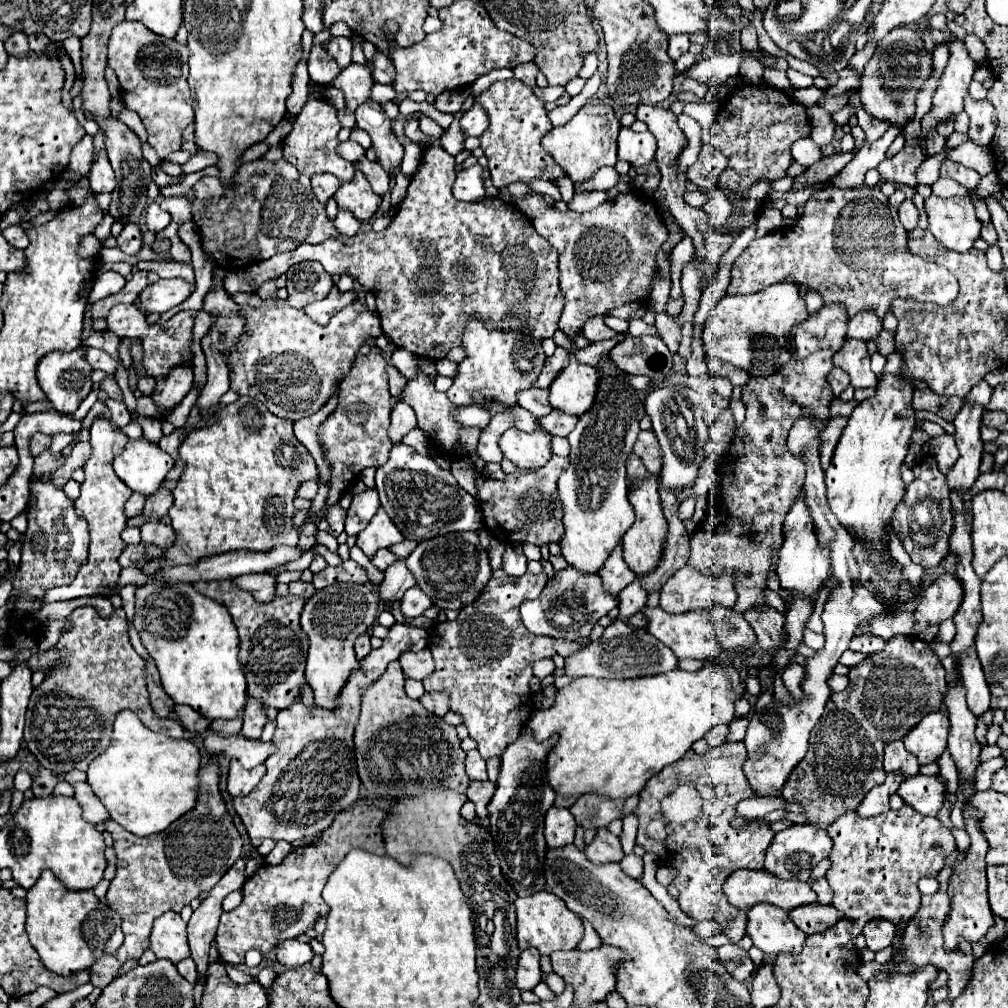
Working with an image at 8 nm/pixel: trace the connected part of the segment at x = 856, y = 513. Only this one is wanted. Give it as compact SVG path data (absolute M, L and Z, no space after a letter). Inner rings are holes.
M882 373L876 393L864 401L860 401L850 419L848 425L838 441L838 447L834 451L832 463L826 469L826 487L828 487L828 503L832 513L836 515L836 519L850 531L856 533L860 539L872 543L872 555L880 555L882 559L882 569L888 569L888 559L884 557L884 553L888 551L888 535L884 531L884 521L890 521L894 515L896 505L902 501L904 497L904 481L900 477L900 467L904 463L904 457L908 453L910 447L910 437L916 429L916 417L914 417L914 409L912 409L912 383L908 379L904 379L902 375L894 375L894 373Z

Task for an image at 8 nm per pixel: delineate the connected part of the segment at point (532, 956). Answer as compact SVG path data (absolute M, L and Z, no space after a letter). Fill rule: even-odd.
M536 949L522 951L518 959L518 969L516 969L516 987L520 991L532 991L542 981L538 959L540 959L540 953L536 953Z

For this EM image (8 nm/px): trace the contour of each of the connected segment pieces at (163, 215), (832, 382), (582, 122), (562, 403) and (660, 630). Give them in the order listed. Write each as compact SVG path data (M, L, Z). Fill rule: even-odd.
M156 201L148 205L148 209L146 209L146 227L148 227L148 231L158 233L158 231L166 229L170 225L170 221L172 221L170 213L164 211Z
M834 367L834 369L828 373L828 385L832 387L832 393L838 397L838 395L850 385L850 377L848 377L848 373L844 373L842 369Z
M596 101L584 105L564 127L554 127L548 135L544 135L542 145L574 183L584 183L592 179L600 167L616 165L618 131L620 121L614 119L614 111Z
M570 353L568 367L550 387L550 405L562 413L580 417L592 407L598 381L598 371L590 365L580 365L574 353Z
M660 607L644 609L644 615L648 617L648 631L660 639L664 645L668 645L678 659L698 659L698 661L716 661L720 657L720 645L716 641L714 627L710 623L708 611L692 611L684 615L670 615L662 611Z

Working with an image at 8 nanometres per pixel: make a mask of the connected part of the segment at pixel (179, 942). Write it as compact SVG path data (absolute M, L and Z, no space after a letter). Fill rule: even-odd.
M168 911L154 921L152 935L150 935L150 949L158 959L168 959L172 963L190 957L186 923L178 913Z

